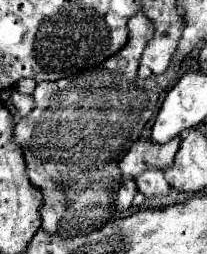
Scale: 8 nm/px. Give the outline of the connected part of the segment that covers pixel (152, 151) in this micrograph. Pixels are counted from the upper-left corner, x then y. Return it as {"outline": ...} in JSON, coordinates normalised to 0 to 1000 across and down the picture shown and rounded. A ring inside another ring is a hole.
{"outline":[[[870,539],[831,547],[831,563],[802,571],[744,571],[715,547],[705,555],[657,555],[609,618],[580,634],[580,673],[599,705],[657,705],[686,673],[744,657],[744,665],[812,665],[831,650],[831,626],[860,594]]]}

